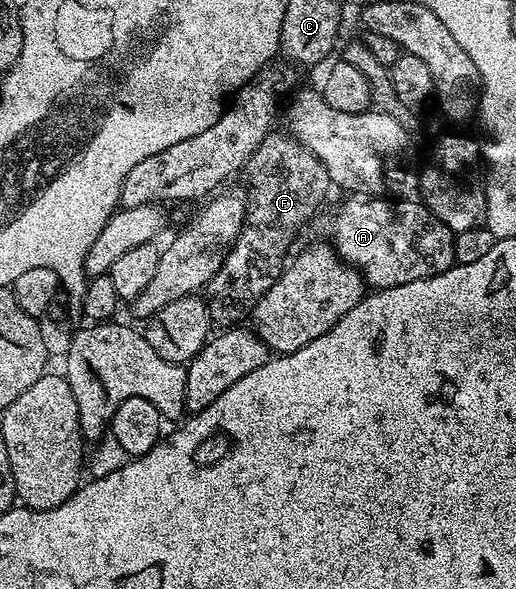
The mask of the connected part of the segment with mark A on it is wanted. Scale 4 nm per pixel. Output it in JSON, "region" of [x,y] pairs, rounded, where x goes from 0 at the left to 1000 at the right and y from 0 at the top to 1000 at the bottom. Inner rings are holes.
{"region":[[[671,333],[663,345],[647,357],[647,365],[640,370],[640,399],[636,409],[645,418],[649,428],[678,452],[686,453],[702,467],[702,477],[711,487],[725,492],[742,492],[744,489],[767,489],[775,482],[798,482],[798,475],[822,475],[847,465],[857,465],[882,450],[880,443],[880,392],[860,382],[849,368],[835,360],[816,341],[804,340],[766,340],[756,333]]]}

